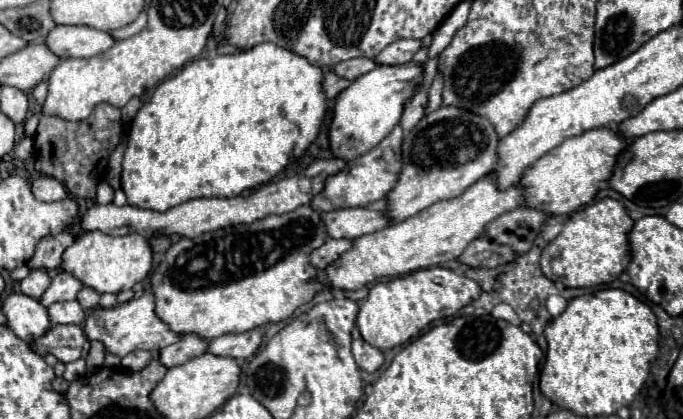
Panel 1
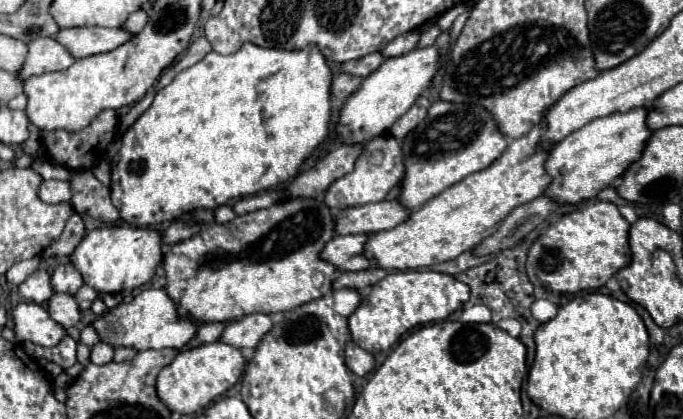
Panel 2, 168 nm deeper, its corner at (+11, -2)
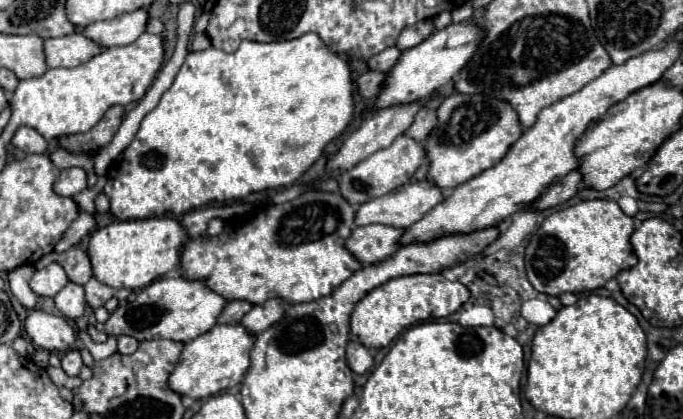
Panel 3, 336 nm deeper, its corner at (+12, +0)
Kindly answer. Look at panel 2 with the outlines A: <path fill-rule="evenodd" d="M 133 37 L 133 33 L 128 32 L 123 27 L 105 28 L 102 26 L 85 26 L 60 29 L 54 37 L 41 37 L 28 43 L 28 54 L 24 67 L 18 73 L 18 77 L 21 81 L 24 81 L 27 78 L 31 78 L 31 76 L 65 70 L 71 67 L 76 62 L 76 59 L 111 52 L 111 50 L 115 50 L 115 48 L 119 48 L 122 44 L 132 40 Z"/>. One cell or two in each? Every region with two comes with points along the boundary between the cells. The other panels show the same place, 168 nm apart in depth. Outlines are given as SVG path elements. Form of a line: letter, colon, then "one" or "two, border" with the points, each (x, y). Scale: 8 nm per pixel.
A: two, border (54, 36), (65, 47), (76, 58)

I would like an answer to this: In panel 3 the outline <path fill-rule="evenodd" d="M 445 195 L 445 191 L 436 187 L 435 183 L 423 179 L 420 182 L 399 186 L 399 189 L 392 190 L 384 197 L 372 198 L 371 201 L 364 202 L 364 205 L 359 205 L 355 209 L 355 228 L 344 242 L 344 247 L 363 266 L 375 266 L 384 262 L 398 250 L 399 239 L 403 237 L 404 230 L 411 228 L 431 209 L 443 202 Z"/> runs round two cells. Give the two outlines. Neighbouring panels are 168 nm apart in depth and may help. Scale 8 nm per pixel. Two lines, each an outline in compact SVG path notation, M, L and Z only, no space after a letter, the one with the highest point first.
M427 179L399 186L399 189L392 190L391 193L385 194L384 197L372 198L371 201L364 202L364 205L359 205L355 209L355 227L367 226L368 224L384 224L402 230L409 229L436 205L443 202L445 195L445 191L440 190L440 187L436 187L435 183L431 183Z
M368 224L353 228L344 242L346 250L363 266L375 266L390 258L399 248L404 230L384 224Z

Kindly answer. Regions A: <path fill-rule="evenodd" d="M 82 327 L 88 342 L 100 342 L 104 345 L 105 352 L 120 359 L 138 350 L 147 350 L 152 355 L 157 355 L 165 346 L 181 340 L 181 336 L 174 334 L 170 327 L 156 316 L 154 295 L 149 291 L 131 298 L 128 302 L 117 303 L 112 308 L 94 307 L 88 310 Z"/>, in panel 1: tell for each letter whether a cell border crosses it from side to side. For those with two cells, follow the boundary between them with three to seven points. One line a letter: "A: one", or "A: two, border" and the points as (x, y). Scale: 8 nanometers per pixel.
A: one

